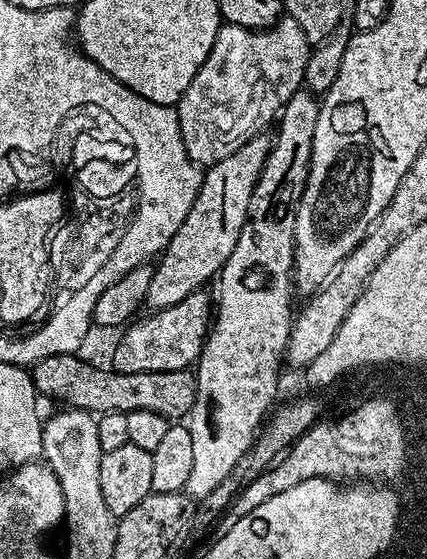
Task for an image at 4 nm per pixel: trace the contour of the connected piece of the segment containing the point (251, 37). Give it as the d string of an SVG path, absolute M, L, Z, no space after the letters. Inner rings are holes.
M282 17L275 25L265 27L263 31L224 23L216 34L208 59L198 69L194 81L190 81L179 103L175 104L182 141L193 163L204 169L212 167L218 161L230 157L234 149L246 145L250 137L267 132L280 112L284 110L284 106L290 101L290 97L294 97L294 93L304 87L309 50L310 45L306 41L306 33L302 33L298 21L287 17Z

